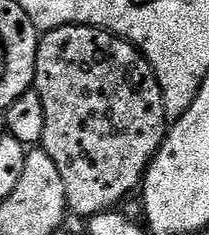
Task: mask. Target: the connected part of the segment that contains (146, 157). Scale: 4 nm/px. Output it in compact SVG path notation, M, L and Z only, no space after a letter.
M65 25L51 31L44 31L39 37L37 46L37 62L35 63L35 82L33 90L41 98L41 104L45 106L45 134L41 145L42 151L53 158L53 163L57 166L57 171L61 173L61 182L65 182L65 198L68 209L75 212L82 218L90 218L109 212L120 207L119 204L130 192L138 193L143 183L143 178L147 174L147 167L155 160L157 150L163 145L163 140L167 136L169 121L165 114L165 102L161 94L161 86L157 82L155 72L139 49L131 45L128 40L123 40L119 36L114 36L111 32L106 32L100 28L85 25Z

